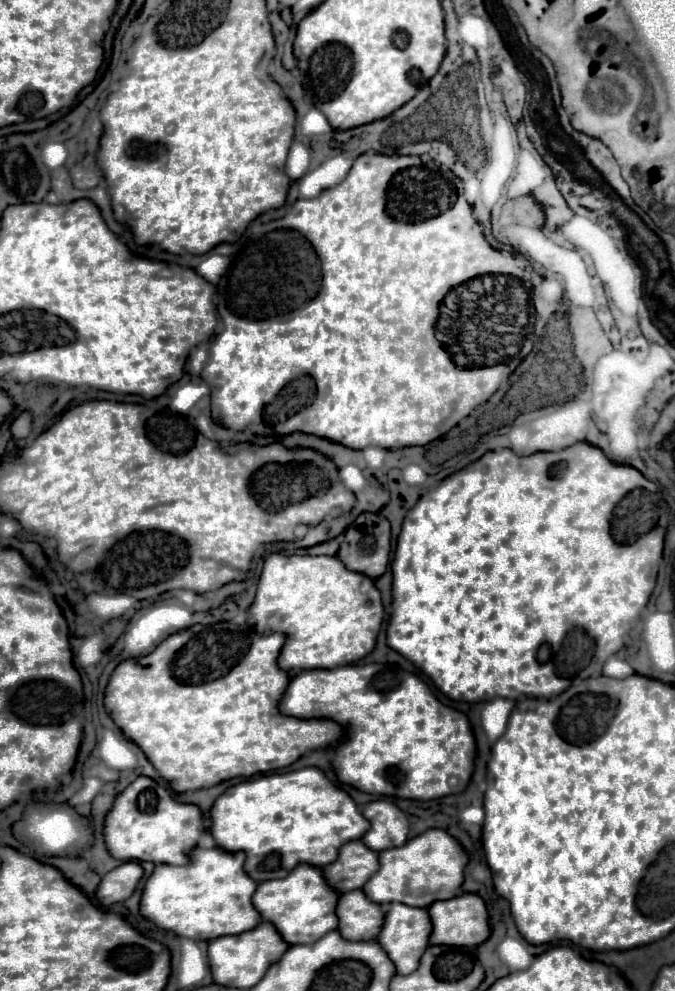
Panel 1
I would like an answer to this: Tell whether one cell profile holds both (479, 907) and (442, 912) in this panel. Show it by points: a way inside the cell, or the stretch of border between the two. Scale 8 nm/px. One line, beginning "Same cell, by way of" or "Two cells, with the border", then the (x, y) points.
Same cell, by way of (447, 919)

